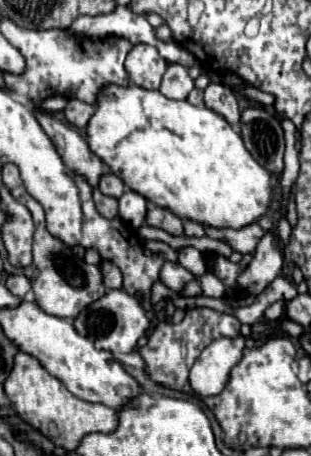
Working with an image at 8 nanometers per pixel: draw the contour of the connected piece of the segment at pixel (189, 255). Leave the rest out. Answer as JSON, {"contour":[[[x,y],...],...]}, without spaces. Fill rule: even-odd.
{"contour":[[[187,247],[187,249],[181,249],[179,251],[179,263],[191,271],[195,277],[201,277],[203,273],[207,273],[207,267],[203,263],[203,257],[201,257],[201,251],[193,249],[193,247]]]}

